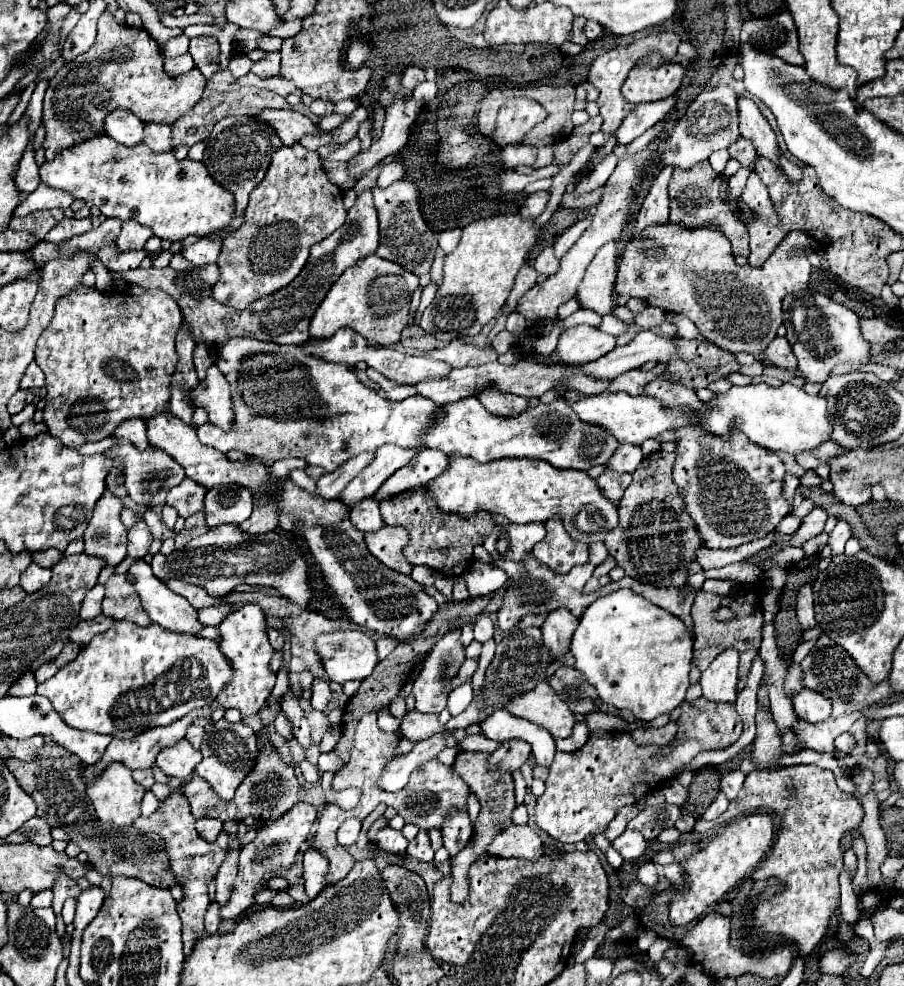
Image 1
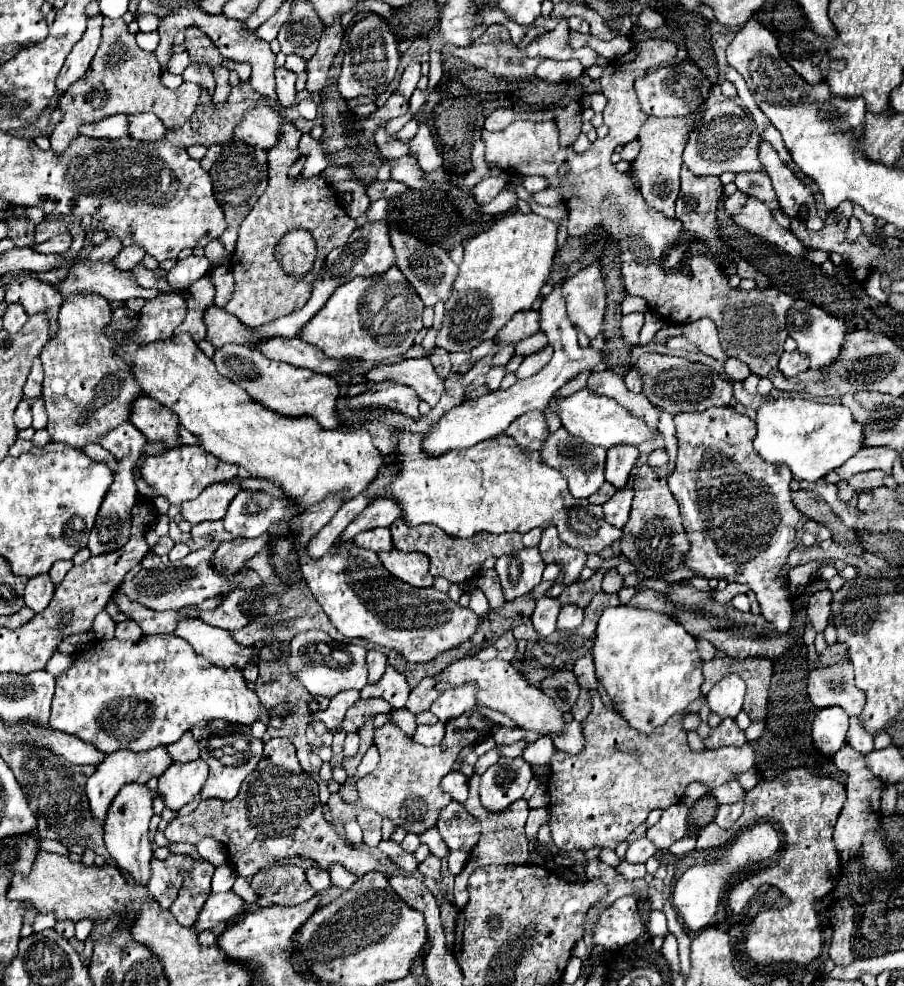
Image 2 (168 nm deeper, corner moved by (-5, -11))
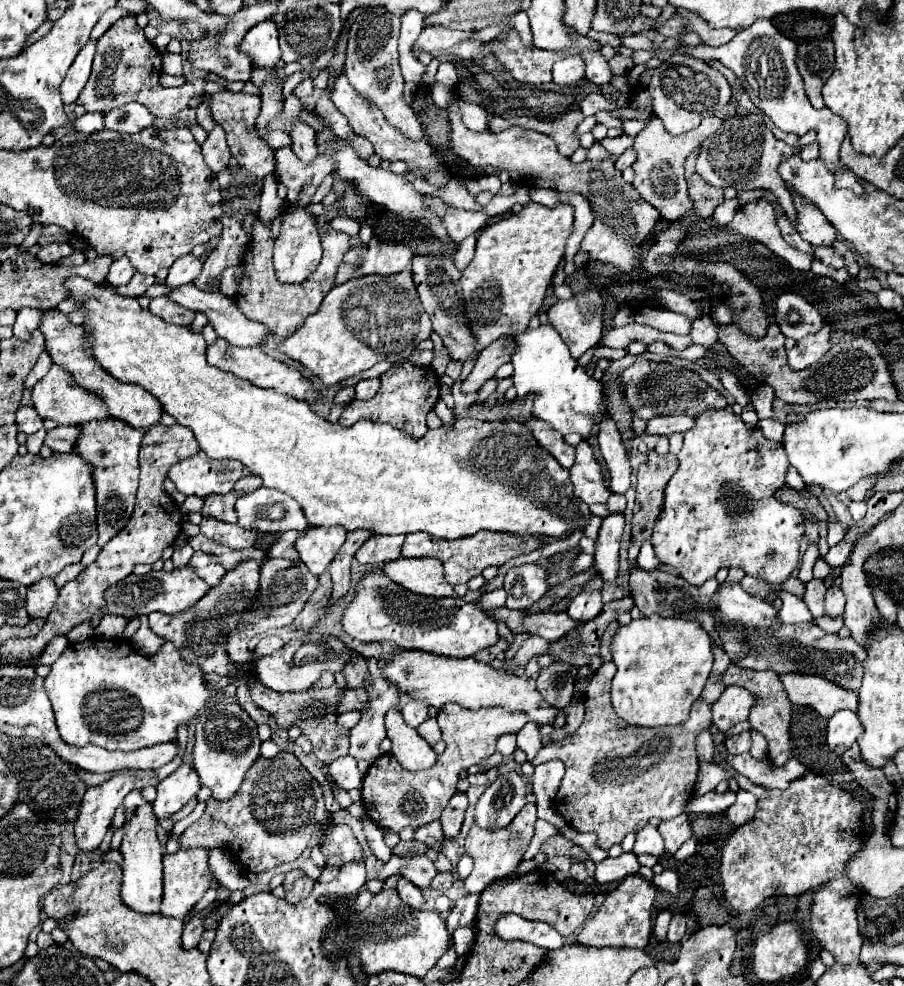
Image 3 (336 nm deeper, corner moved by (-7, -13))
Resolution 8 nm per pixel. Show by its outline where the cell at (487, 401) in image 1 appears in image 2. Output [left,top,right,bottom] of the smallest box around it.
[504,411,548,451]

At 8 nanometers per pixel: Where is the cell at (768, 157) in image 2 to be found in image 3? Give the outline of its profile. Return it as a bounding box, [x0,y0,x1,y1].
[794,197,836,247]

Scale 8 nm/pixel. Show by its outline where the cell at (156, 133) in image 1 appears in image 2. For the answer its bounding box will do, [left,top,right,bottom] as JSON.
[130,113,166,143]

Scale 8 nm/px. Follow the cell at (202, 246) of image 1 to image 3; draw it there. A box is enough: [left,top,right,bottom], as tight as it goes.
[166,255,202,287]

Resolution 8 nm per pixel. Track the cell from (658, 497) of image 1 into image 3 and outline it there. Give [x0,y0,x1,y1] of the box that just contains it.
[632,451,676,543]

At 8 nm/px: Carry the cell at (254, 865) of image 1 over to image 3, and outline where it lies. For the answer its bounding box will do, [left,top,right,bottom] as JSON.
[180,917,204,949]

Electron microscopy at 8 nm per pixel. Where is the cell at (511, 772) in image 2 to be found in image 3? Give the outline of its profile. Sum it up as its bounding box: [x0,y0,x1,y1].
[474,773,528,829]

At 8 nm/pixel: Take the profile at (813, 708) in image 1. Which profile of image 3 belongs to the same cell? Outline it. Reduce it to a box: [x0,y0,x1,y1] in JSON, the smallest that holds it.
[828,711,864,755]

